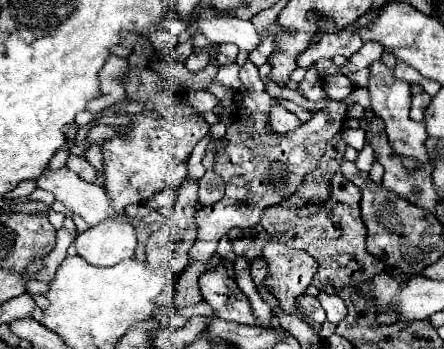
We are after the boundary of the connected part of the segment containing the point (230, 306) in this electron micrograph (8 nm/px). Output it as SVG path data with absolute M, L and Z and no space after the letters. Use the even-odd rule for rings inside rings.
M222 265L208 269L200 277L202 297L220 319L236 321L244 325L256 325L256 317L248 297L240 291L236 281L232 281Z

